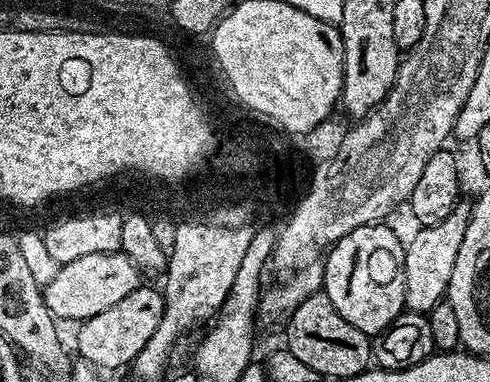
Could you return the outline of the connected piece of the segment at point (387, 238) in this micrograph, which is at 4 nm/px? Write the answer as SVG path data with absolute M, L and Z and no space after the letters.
M388 224L364 225L343 235L343 239L339 239L328 250L324 261L323 291L330 297L339 316L368 335L383 333L396 322L398 315L405 309L405 246L396 239Z

